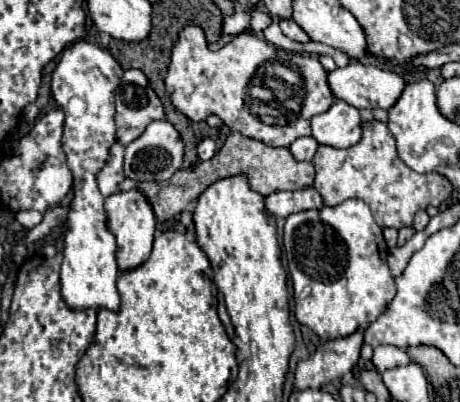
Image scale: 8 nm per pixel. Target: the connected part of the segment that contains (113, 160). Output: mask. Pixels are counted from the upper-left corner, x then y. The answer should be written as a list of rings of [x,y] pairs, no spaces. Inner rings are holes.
[[[114,143],[110,147],[110,157],[106,159],[106,165],[98,171],[98,187],[104,197],[116,193],[116,187],[120,181],[124,181],[122,173],[122,157],[124,157],[124,147],[120,143]]]

